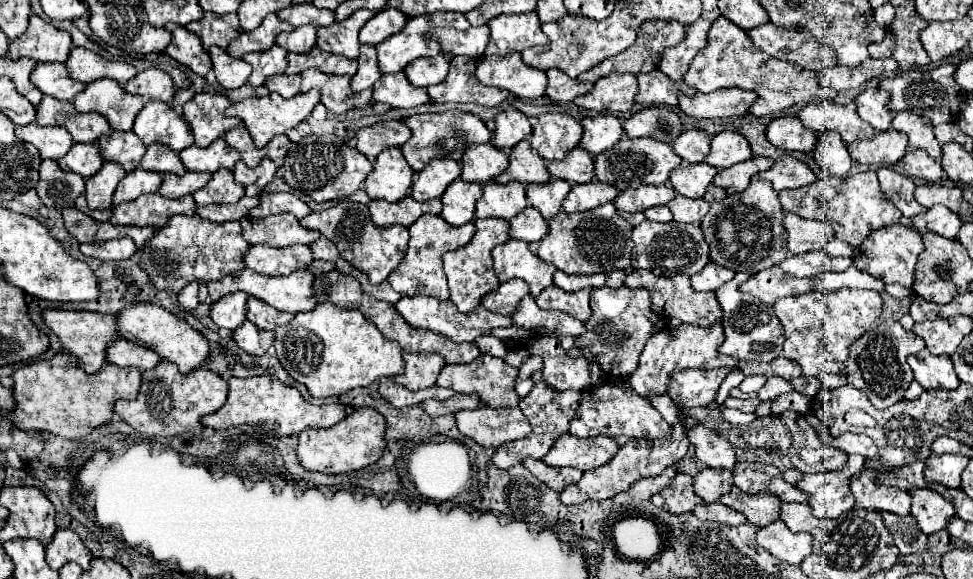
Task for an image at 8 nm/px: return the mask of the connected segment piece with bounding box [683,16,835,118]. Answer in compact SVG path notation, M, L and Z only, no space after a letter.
M717 18L715 26L709 30L709 44L693 58L687 78L683 78L689 86L697 88L699 92L713 92L719 88L743 88L757 94L755 104L751 106L751 114L761 118L769 116L773 112L779 112L783 108L805 104L811 100L827 100L833 98L835 92L819 86L819 78L813 70L801 70L797 66L791 66L789 62L771 58L757 50L747 36L747 32L727 18Z

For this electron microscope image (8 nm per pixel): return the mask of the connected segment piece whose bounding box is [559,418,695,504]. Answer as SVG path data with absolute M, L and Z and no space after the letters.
M685 418L683 424L673 426L671 438L665 438L665 440L645 440L645 438L629 440L627 444L623 444L619 448L615 458L611 462L607 462L607 466L583 472L583 478L577 484L567 486L563 492L559 492L561 502L563 504L581 504L583 500L589 500L589 498L607 500L607 498L613 498L619 492L625 492L631 484L635 484L641 478L653 478L653 476L661 474L667 466L677 464L685 456L689 442L687 442L683 432L685 432L687 426L693 426L693 424L695 424L693 418Z

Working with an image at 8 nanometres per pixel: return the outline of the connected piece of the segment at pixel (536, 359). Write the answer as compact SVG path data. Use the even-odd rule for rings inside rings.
M529 356L521 366L519 366L519 374L515 380L525 380L525 378L531 378L533 372L539 372L543 370L543 358L541 356Z

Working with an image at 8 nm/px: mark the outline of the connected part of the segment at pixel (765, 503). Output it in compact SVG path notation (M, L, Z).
M737 486L719 502L741 512L755 526L769 526L771 522L779 520L781 512L781 500L775 494L747 494Z

